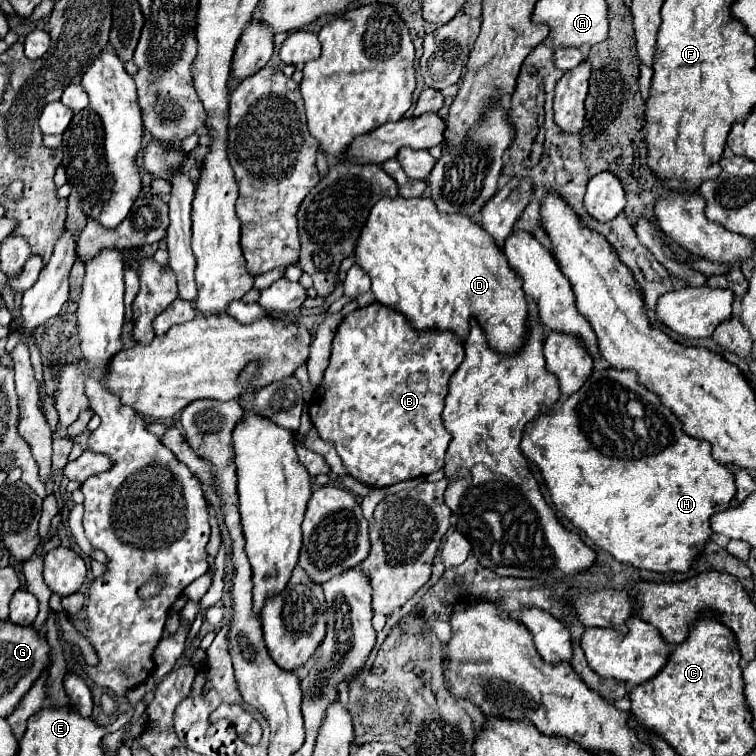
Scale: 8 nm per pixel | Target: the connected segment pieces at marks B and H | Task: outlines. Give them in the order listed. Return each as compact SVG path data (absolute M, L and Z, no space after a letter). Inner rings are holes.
M372 303L350 313L332 341L330 365L322 385L314 391L310 419L322 439L334 443L348 475L368 487L388 487L414 477L428 477L444 467L450 435L442 421L448 379L464 361L464 343L452 331L418 331L406 315Z
M608 367L608 369L594 369L592 375L586 379L586 383L584 383L584 387L580 391L576 391L574 395L568 395L566 399L562 399L554 407L542 407L540 415L526 425L520 447L522 447L522 453L526 455L526 459L534 461L540 467L540 473L542 473L548 489L550 489L550 495L552 495L552 501L554 501L556 509L566 519L570 519L574 523L574 527L578 527L580 531L584 531L598 547L606 549L620 563L630 563L634 567L642 567L642 569L658 571L658 573L666 573L666 571L688 571L688 567L692 565L692 561L702 551L702 547L708 541L708 537L712 535L710 521L708 521L710 515L716 513L716 511L726 509L730 505L734 493L736 493L732 471L726 465L720 465L720 463L716 463L716 459L712 459L712 447L710 447L710 443L686 435L682 431L680 419L668 407L662 405L662 401L660 401L660 397L656 393L648 391L644 385L638 383L634 371L618 371L618 369L612 369L612 367ZM628 391L638 391L638 399L644 403L646 415L642 419L638 419L638 421L636 419L630 419L626 415Z

